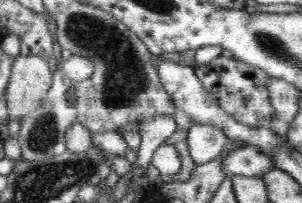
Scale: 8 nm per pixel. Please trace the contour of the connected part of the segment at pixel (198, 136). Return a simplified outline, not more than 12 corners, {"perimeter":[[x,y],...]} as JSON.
{"perimeter":[[210,124],[193,125],[187,138],[192,162],[206,164],[228,140]]}

